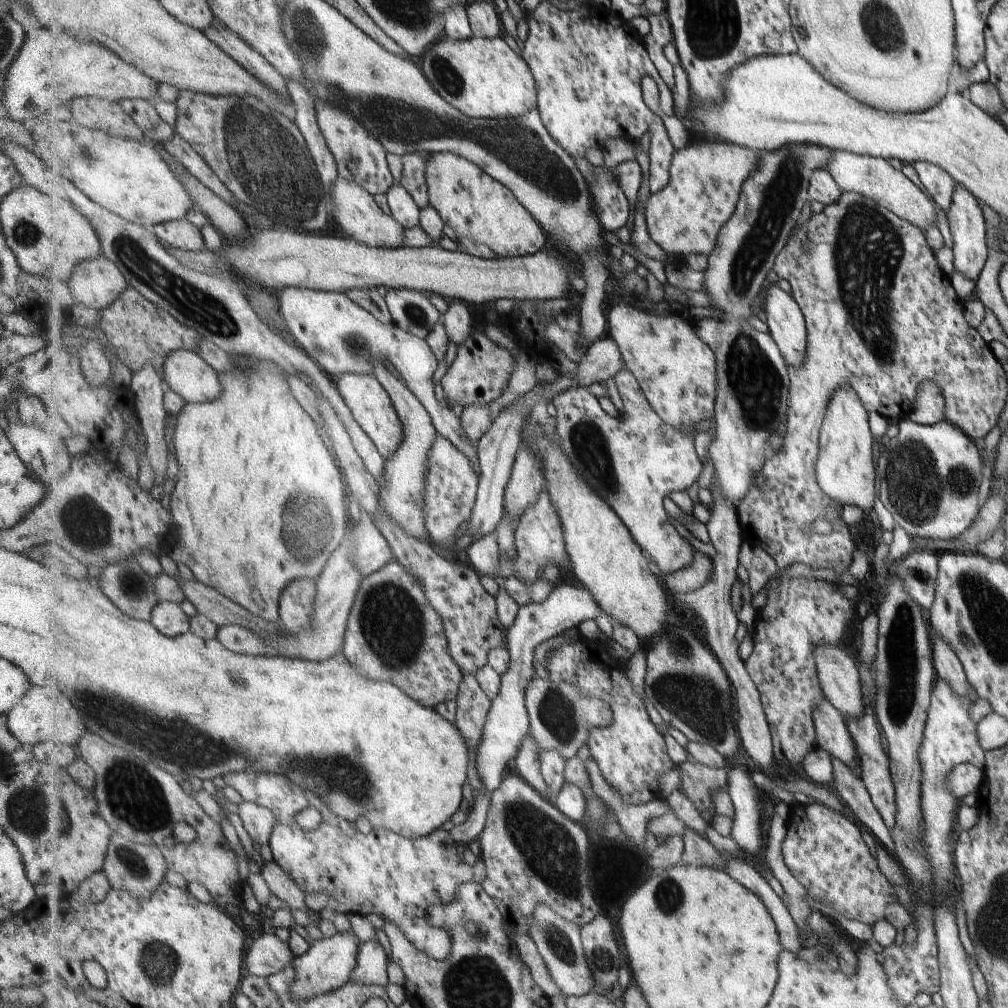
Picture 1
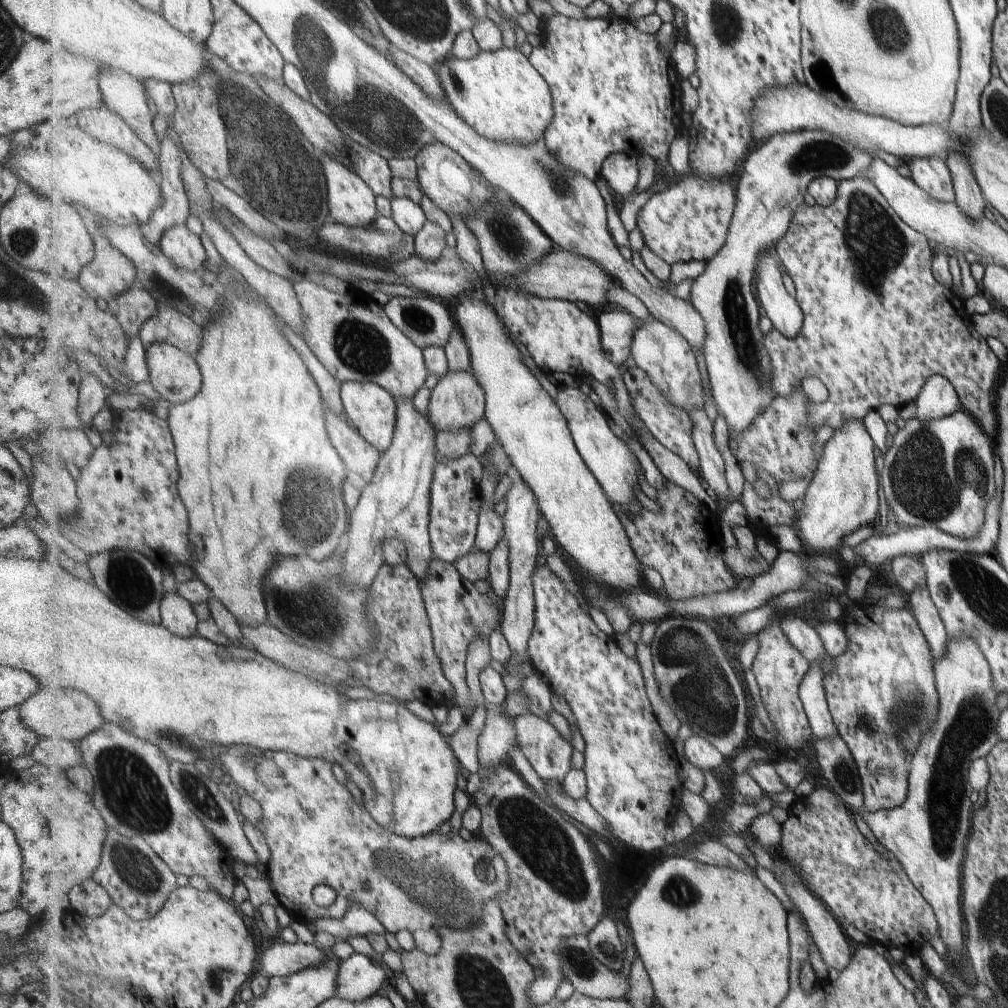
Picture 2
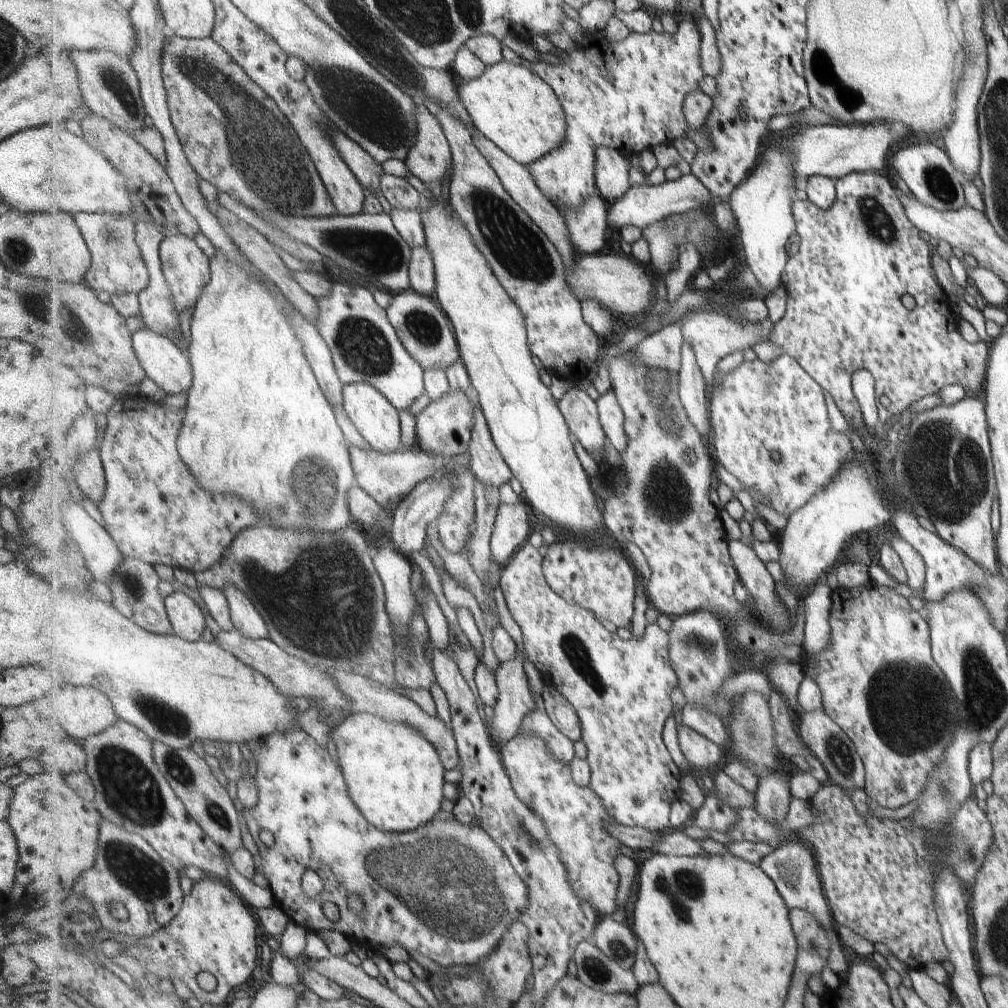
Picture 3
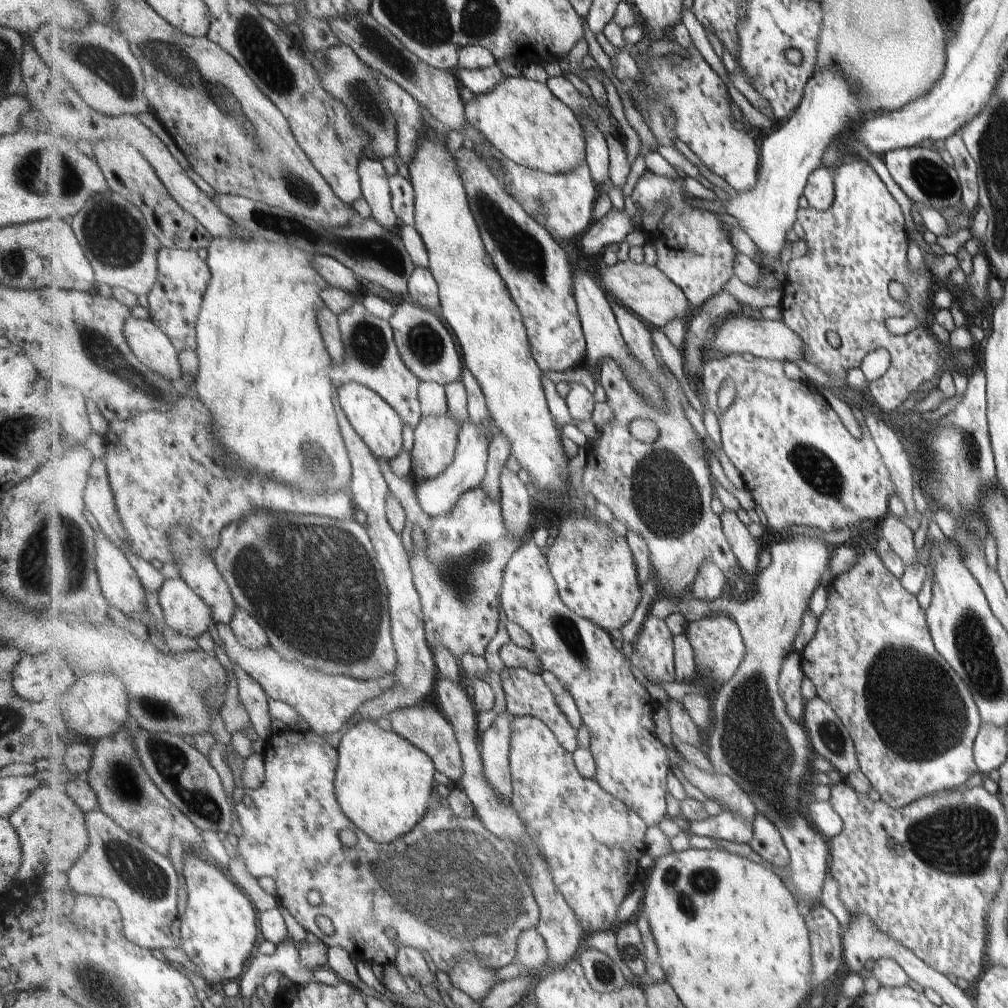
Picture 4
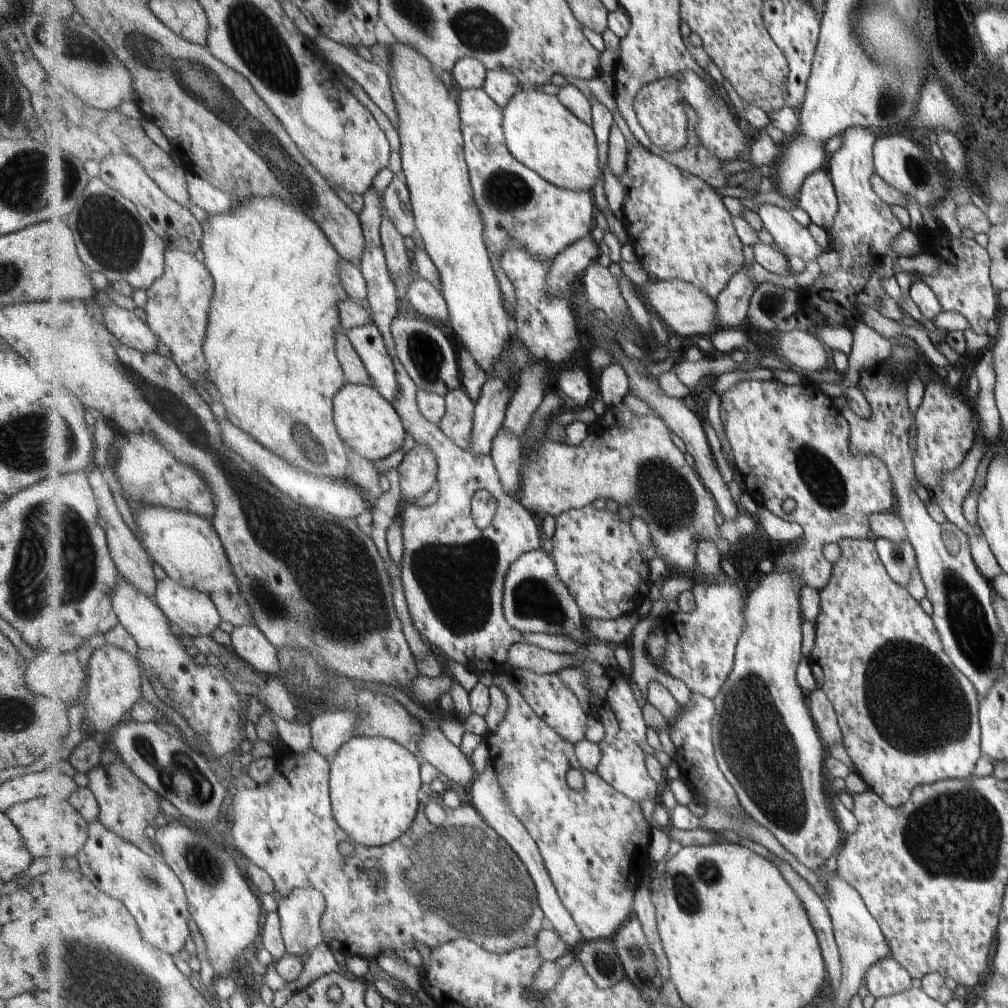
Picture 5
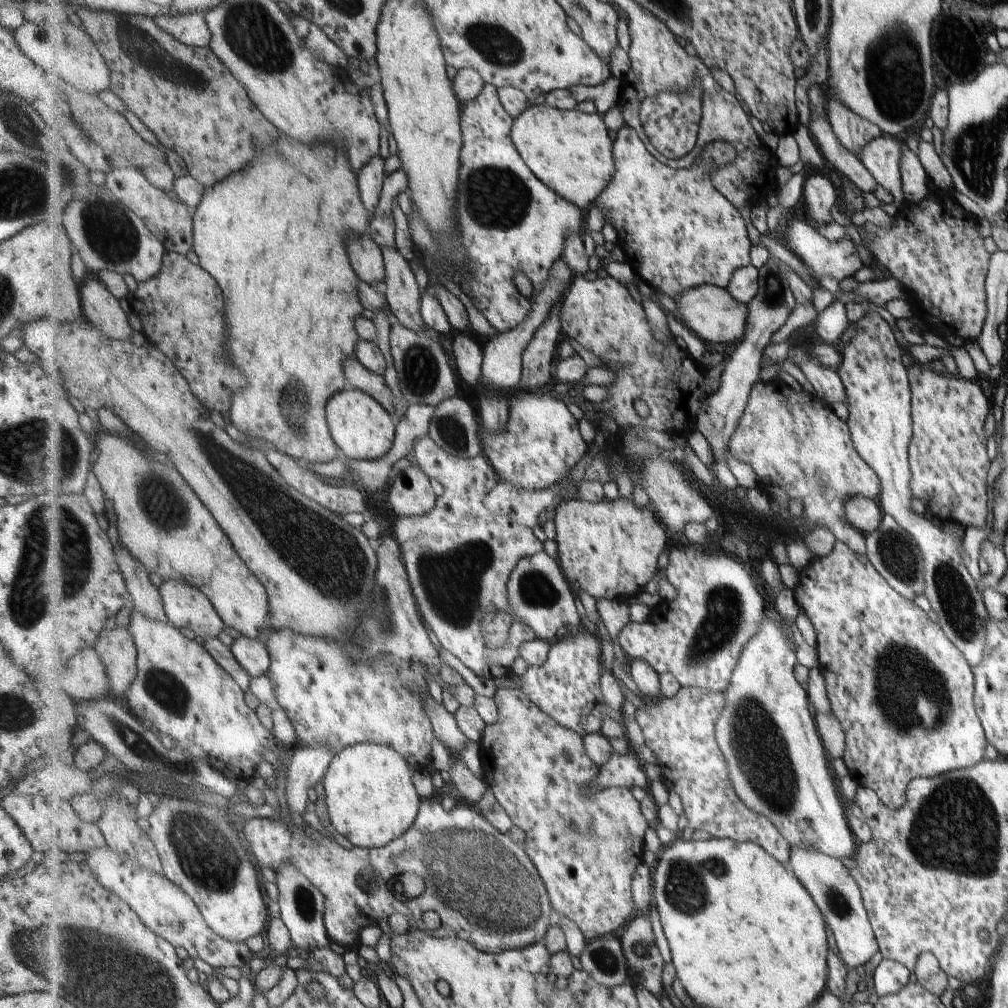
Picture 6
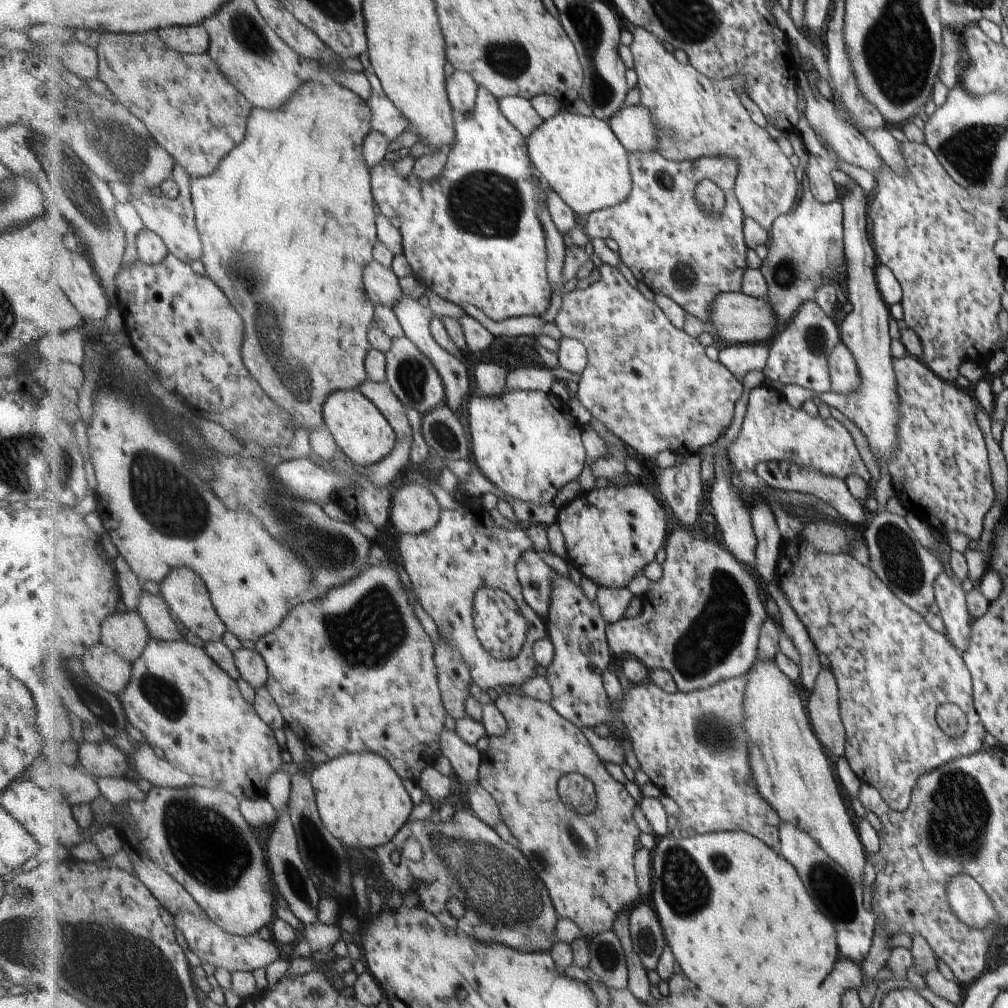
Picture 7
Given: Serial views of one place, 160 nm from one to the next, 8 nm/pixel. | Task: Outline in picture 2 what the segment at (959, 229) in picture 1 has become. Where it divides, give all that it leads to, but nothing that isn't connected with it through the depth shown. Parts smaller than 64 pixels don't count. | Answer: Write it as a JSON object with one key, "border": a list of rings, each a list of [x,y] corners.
{"border":[[[953,149],[946,158],[955,190],[956,205],[972,219],[980,217],[985,204],[984,195],[964,152]]]}

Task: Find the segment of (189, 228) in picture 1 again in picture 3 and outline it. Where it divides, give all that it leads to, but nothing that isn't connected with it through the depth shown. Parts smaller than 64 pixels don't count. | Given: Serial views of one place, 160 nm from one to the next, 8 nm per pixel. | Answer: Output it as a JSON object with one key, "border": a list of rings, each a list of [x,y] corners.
{"border":[[[185,235],[165,237],[160,246],[160,255],[176,309],[178,312],[183,312],[187,308],[195,308],[198,298],[212,277],[210,258],[197,246],[197,242]]]}

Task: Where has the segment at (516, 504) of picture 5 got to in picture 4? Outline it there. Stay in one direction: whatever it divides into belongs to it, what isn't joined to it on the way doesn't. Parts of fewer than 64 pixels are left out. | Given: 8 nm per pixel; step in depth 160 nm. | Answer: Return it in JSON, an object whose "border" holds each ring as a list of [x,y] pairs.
{"border":[[[479,485],[473,490],[465,491],[460,499],[455,503],[455,506],[446,515],[437,515],[430,518],[430,529],[431,534],[425,536],[427,549],[416,549],[414,546],[412,548],[412,553],[410,554],[410,567],[412,568],[414,574],[414,583],[420,594],[420,599],[422,600],[422,607],[424,610],[424,621],[426,624],[426,637],[428,642],[431,644],[431,649],[434,651],[438,647],[445,647],[450,650],[458,659],[461,656],[465,656],[467,652],[483,656],[487,652],[487,646],[491,644],[491,640],[499,634],[499,622],[502,622],[502,616],[505,616],[502,610],[502,598],[501,593],[504,589],[504,574],[508,568],[509,561],[512,560],[513,555],[527,542],[529,534],[523,535],[512,535],[508,526],[506,525],[504,514],[502,513],[502,502],[492,499],[486,490]]]}

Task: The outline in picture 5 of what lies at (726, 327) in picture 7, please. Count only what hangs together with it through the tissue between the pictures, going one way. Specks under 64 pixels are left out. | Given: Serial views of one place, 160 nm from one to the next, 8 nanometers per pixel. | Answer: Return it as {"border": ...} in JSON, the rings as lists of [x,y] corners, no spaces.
{"border":[[[679,279],[657,280],[646,285],[645,288],[642,287],[642,292],[647,304],[654,308],[654,312],[657,312],[676,334],[708,338],[724,327],[720,320],[717,297],[701,287]]]}

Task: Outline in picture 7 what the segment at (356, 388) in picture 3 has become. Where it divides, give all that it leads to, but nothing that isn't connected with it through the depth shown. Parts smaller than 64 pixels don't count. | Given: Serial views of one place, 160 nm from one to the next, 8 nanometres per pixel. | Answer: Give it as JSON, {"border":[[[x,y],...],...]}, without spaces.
{"border":[[[359,388],[335,391],[325,403],[325,425],[332,438],[344,454],[358,466],[375,465],[392,454],[398,438],[396,430],[379,410],[379,407],[366,397]]]}

